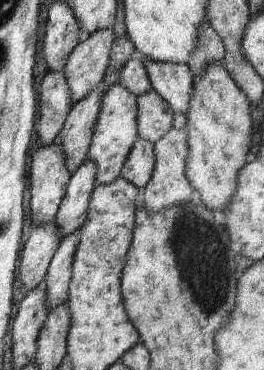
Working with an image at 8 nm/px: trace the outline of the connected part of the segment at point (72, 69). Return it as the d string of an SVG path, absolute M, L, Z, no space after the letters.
M112 26L108 30L83 36L82 41L69 54L62 72L66 77L73 106L103 82L113 40Z

